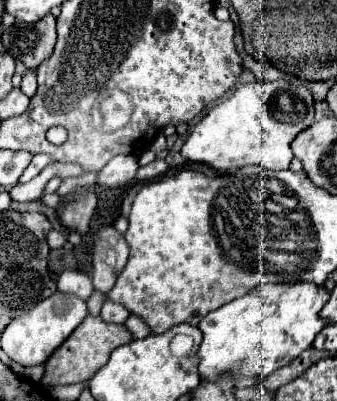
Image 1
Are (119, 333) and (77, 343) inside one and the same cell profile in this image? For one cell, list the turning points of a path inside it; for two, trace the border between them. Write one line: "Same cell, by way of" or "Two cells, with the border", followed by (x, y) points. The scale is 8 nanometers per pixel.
Same cell, by way of (97, 334)

